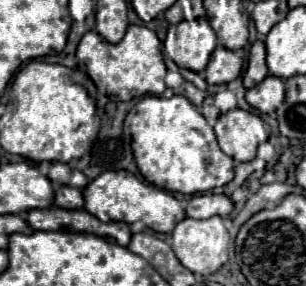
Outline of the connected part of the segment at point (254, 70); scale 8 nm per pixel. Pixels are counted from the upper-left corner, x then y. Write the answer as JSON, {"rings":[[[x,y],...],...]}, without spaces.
{"rings":[[[256,41],[250,49],[250,57],[248,57],[248,67],[244,71],[242,83],[244,89],[254,87],[256,83],[264,81],[268,77],[268,67],[266,67],[266,47],[262,41]]]}

